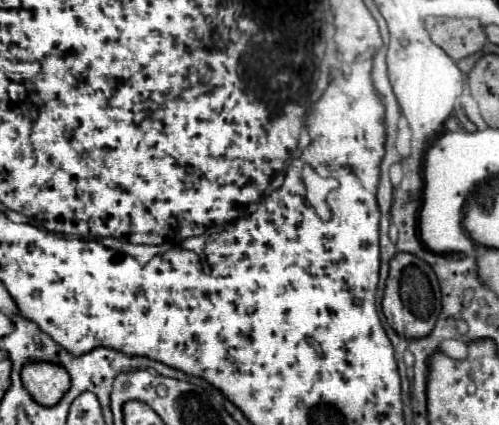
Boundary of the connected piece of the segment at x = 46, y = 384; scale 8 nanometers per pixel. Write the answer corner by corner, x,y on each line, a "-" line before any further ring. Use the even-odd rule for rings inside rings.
25,362
21,370
23,386
43,406
55,406
69,390
69,374
53,362

